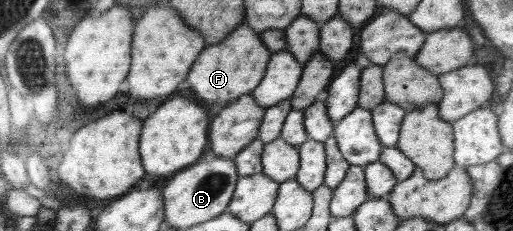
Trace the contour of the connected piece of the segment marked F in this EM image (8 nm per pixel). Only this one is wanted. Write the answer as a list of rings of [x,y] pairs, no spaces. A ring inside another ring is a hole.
[[[242,23],[227,39],[203,49],[203,53],[196,58],[195,68],[188,76],[190,89],[194,91],[196,99],[208,106],[208,111],[218,112],[239,97],[255,91],[267,73],[271,55],[260,35],[252,30],[252,27]]]

